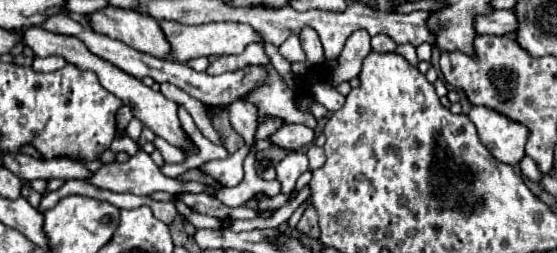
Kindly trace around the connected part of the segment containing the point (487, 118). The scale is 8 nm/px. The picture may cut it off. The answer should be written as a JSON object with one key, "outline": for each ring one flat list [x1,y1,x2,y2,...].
{"outline":[[473,106,469,110,469,120,477,126,479,140,483,146,505,164,519,164,525,156,523,148,529,136,529,130,523,124,517,124,485,106]]}

